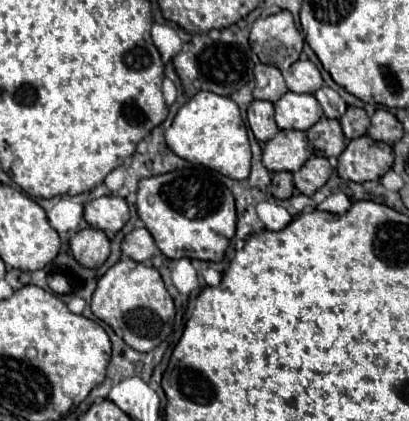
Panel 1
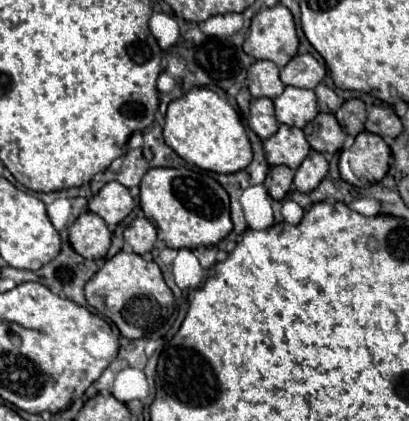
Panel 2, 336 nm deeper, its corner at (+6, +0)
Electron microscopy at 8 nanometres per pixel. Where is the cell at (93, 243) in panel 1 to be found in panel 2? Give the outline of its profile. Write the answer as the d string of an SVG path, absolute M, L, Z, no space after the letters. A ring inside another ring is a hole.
M82 213L72 227L68 229L70 243L76 253L80 253L86 259L102 259L108 253L112 233L104 219L96 213Z

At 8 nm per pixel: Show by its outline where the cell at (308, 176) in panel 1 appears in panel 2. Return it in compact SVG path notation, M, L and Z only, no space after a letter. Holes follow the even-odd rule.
M310 151L304 163L296 169L294 187L302 193L308 193L318 187L318 183L324 179L326 173L328 173L328 161L324 159L324 155L318 151Z

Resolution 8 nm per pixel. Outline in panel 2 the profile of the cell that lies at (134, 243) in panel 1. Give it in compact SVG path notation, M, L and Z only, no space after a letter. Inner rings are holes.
M138 217L124 229L124 239L138 255L144 255L156 243L156 227L146 217Z

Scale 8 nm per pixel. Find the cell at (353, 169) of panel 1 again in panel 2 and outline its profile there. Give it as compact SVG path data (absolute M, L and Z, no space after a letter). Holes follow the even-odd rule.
M362 131L350 149L340 153L340 175L354 187L384 179L390 167L390 147L380 135Z

